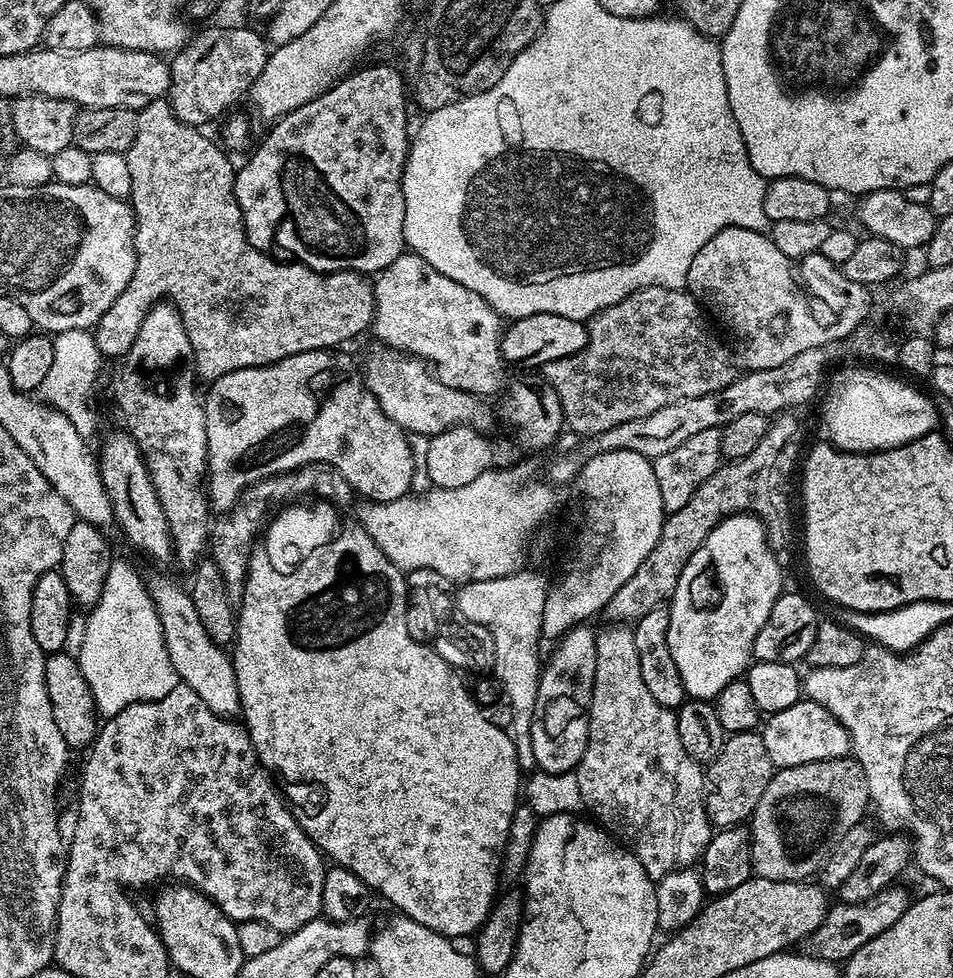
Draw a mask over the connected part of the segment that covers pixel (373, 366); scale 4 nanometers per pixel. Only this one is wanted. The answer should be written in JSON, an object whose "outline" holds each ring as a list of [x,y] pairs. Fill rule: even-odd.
{"outline":[[[376,346],[364,364],[362,379],[374,394],[378,406],[405,433],[426,435],[429,438],[448,432],[451,428],[471,426],[484,430],[488,424],[488,408],[483,399],[446,386],[440,377],[419,356],[409,356],[394,348]]]}

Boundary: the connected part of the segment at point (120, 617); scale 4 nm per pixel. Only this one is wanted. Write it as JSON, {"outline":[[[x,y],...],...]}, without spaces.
{"outline":[[[120,558],[108,565],[100,603],[91,609],[84,624],[78,659],[80,669],[94,694],[101,717],[117,716],[126,706],[166,698],[176,685],[176,671],[166,652],[162,622],[148,593],[145,579],[132,564]]]}

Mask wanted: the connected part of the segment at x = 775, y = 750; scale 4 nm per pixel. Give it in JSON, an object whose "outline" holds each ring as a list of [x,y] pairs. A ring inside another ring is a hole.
{"outline":[[[801,698],[794,706],[786,706],[786,710],[771,713],[763,721],[762,735],[766,742],[766,754],[770,754],[770,762],[777,769],[790,766],[802,766],[806,762],[822,762],[848,756],[850,745],[848,731],[818,702]]]}

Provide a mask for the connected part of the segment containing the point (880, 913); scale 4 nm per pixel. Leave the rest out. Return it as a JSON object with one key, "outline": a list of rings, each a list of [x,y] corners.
{"outline":[[[900,887],[884,888],[866,902],[833,903],[829,907],[822,926],[818,926],[818,930],[811,932],[802,941],[803,955],[833,962],[848,961],[855,952],[862,950],[862,946],[866,946],[866,942],[870,942],[874,938],[878,938],[878,934],[890,930],[890,926],[894,926],[894,922],[898,922],[898,918],[902,918],[902,914],[906,914],[910,895],[908,896],[906,889]]]}

